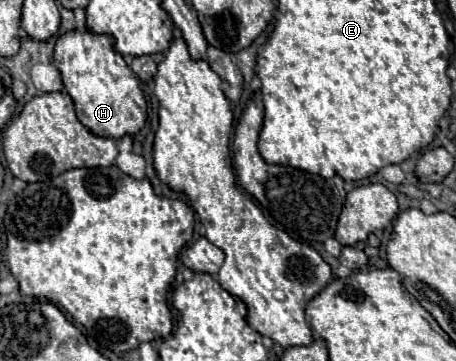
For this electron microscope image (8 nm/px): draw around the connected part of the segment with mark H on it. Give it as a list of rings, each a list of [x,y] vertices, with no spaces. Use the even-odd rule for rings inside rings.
[[[71,31],[65,33],[63,37],[57,39],[55,43],[55,57],[53,57],[53,65],[61,71],[63,75],[63,85],[65,91],[71,95],[75,109],[77,109],[77,117],[79,121],[97,137],[109,137],[119,141],[125,135],[135,135],[143,129],[145,121],[147,121],[147,101],[145,95],[139,87],[139,79],[137,75],[127,67],[125,59],[113,51],[111,47],[111,37],[109,35],[95,35],[95,33],[79,33],[79,31]]]

